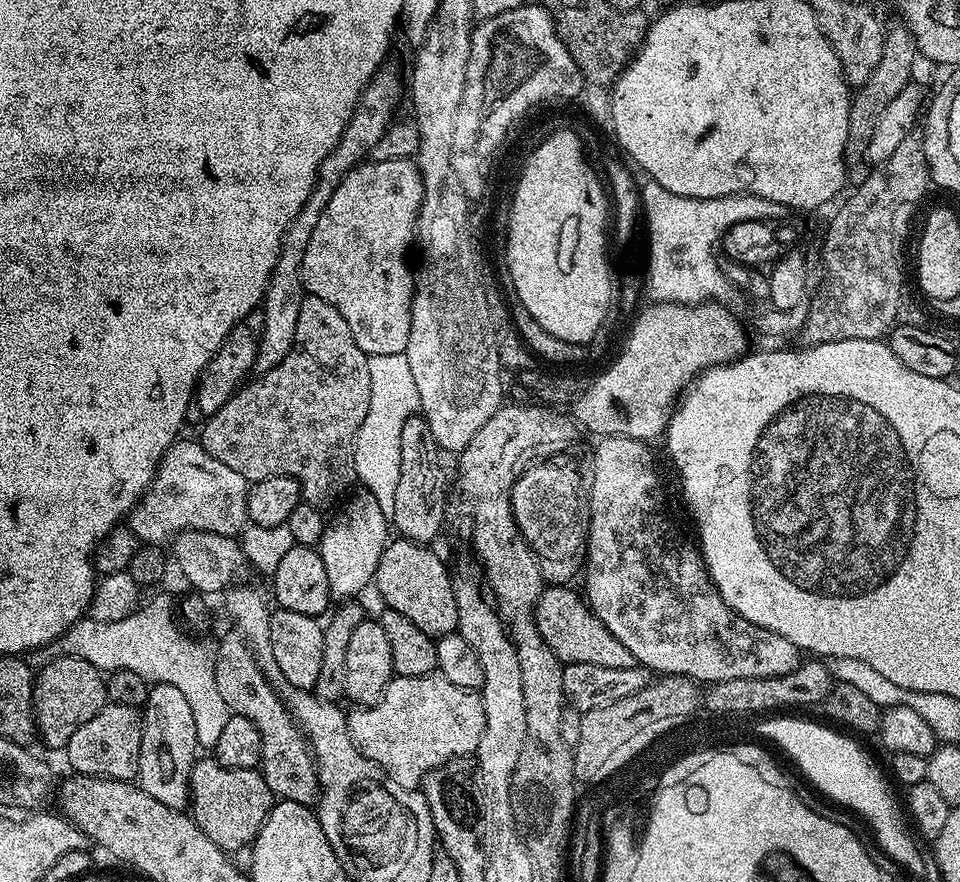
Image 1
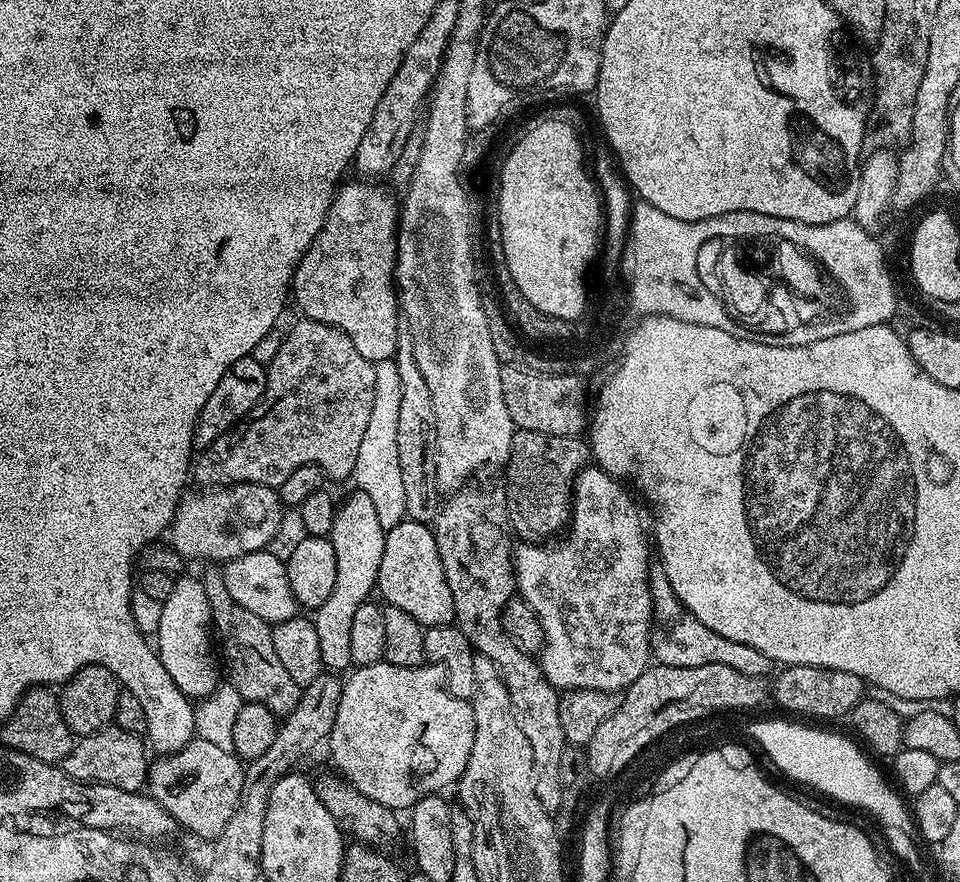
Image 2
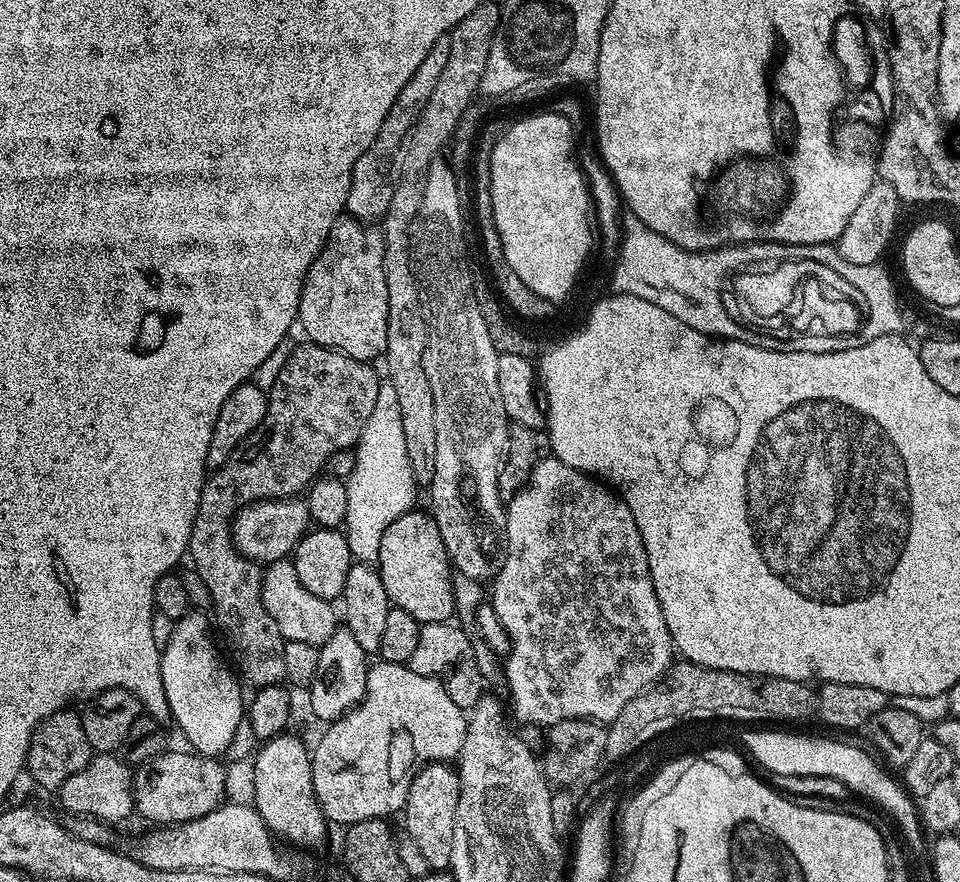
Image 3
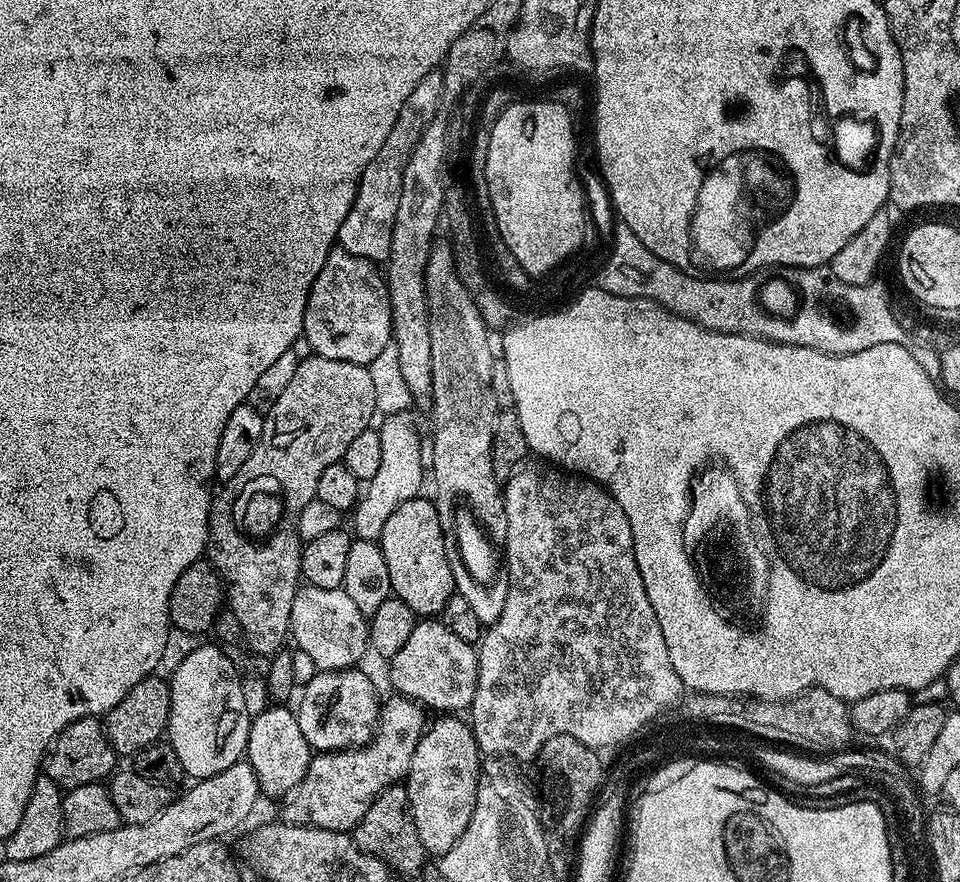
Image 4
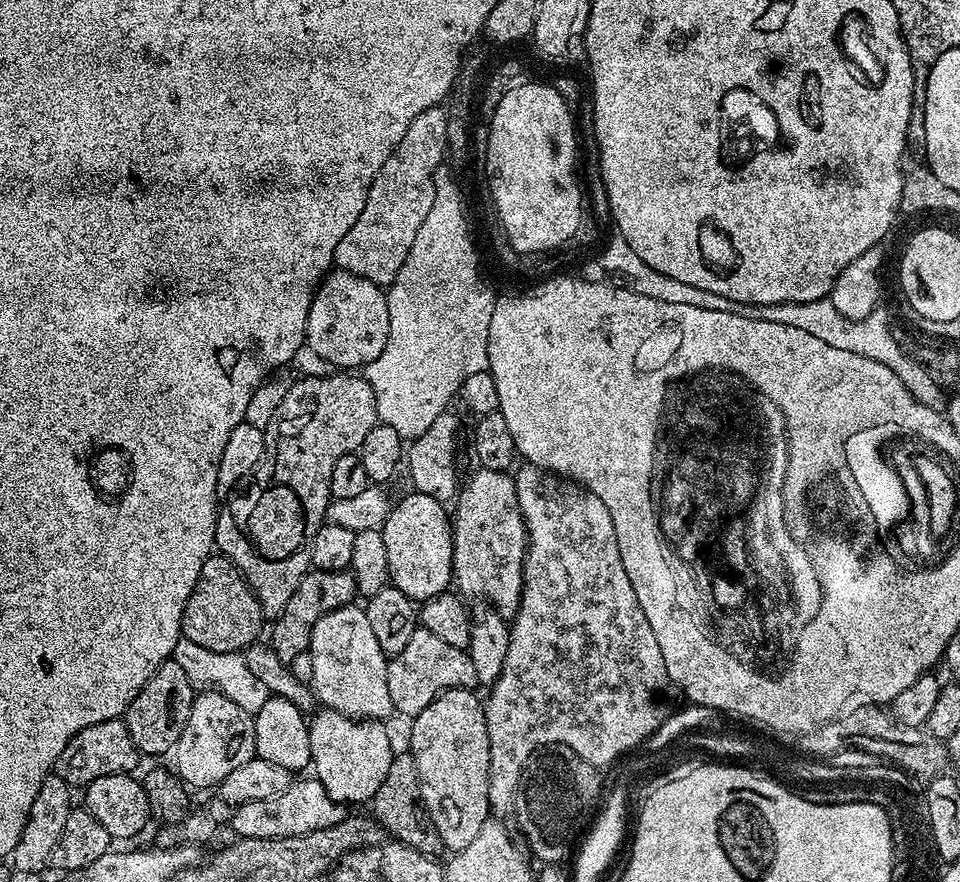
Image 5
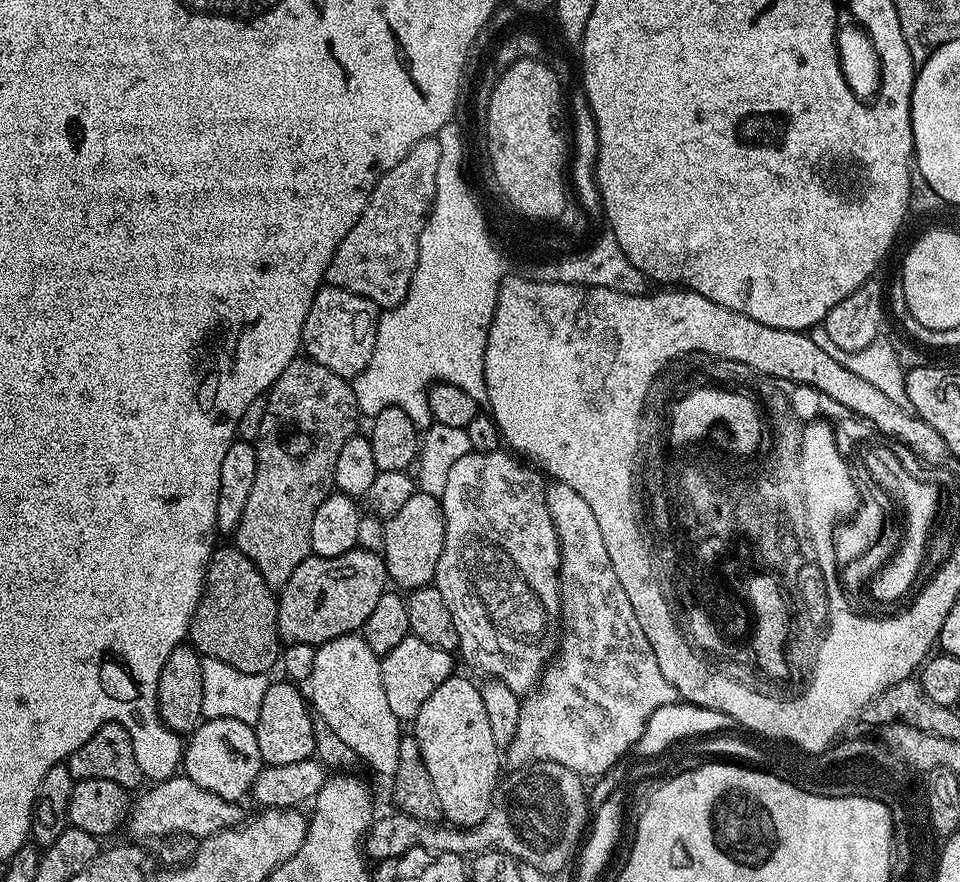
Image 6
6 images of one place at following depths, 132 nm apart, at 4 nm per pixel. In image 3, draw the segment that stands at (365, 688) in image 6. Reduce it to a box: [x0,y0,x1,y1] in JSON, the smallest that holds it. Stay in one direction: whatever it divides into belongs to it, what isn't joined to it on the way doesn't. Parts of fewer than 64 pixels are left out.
[262,559,338,646]

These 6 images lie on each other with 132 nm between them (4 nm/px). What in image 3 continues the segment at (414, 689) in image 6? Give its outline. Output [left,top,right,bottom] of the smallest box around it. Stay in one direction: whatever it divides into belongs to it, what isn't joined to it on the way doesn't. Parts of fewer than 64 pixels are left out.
[407,622,486,710]

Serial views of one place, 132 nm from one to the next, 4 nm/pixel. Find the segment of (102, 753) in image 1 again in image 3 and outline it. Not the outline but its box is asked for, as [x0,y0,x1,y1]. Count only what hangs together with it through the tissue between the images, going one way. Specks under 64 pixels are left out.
[58,754,134,826]

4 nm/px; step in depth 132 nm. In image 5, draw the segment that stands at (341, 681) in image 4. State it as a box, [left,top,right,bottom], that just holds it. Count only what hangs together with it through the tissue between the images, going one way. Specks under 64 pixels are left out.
[308,707,394,805]

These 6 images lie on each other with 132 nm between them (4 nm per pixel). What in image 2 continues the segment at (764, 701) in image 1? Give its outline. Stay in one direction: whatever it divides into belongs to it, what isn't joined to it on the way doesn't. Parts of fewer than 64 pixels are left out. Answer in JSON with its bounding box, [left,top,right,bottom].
[770,664,866,722]

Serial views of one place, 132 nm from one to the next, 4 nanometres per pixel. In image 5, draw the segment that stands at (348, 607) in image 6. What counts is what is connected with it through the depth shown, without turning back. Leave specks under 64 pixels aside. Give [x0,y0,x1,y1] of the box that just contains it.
[270,570,357,666]

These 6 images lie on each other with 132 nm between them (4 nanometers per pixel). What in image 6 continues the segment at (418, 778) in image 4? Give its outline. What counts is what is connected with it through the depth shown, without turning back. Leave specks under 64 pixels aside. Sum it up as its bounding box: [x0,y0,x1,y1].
[414,674,502,828]

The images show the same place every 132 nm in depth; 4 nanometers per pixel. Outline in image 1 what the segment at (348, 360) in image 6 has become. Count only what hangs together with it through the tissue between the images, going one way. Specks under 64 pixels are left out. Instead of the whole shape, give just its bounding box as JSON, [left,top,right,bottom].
[300,159,424,356]

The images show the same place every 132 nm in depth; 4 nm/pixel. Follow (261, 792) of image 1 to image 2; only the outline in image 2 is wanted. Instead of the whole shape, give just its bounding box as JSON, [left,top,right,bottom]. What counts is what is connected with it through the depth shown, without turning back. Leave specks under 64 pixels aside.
[146,738,245,842]

